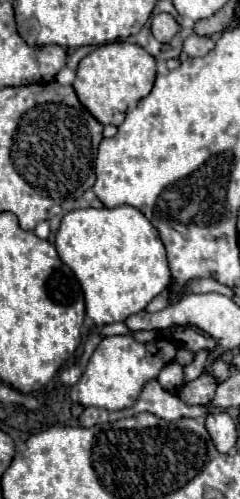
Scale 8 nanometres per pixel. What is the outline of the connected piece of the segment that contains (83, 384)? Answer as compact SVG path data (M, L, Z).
M109 336L105 338L89 358L83 376L71 386L71 400L83 406L99 406L105 410L123 410L135 404L147 380L157 378L159 370L171 362L175 348L157 348L155 344L139 344L133 336Z

